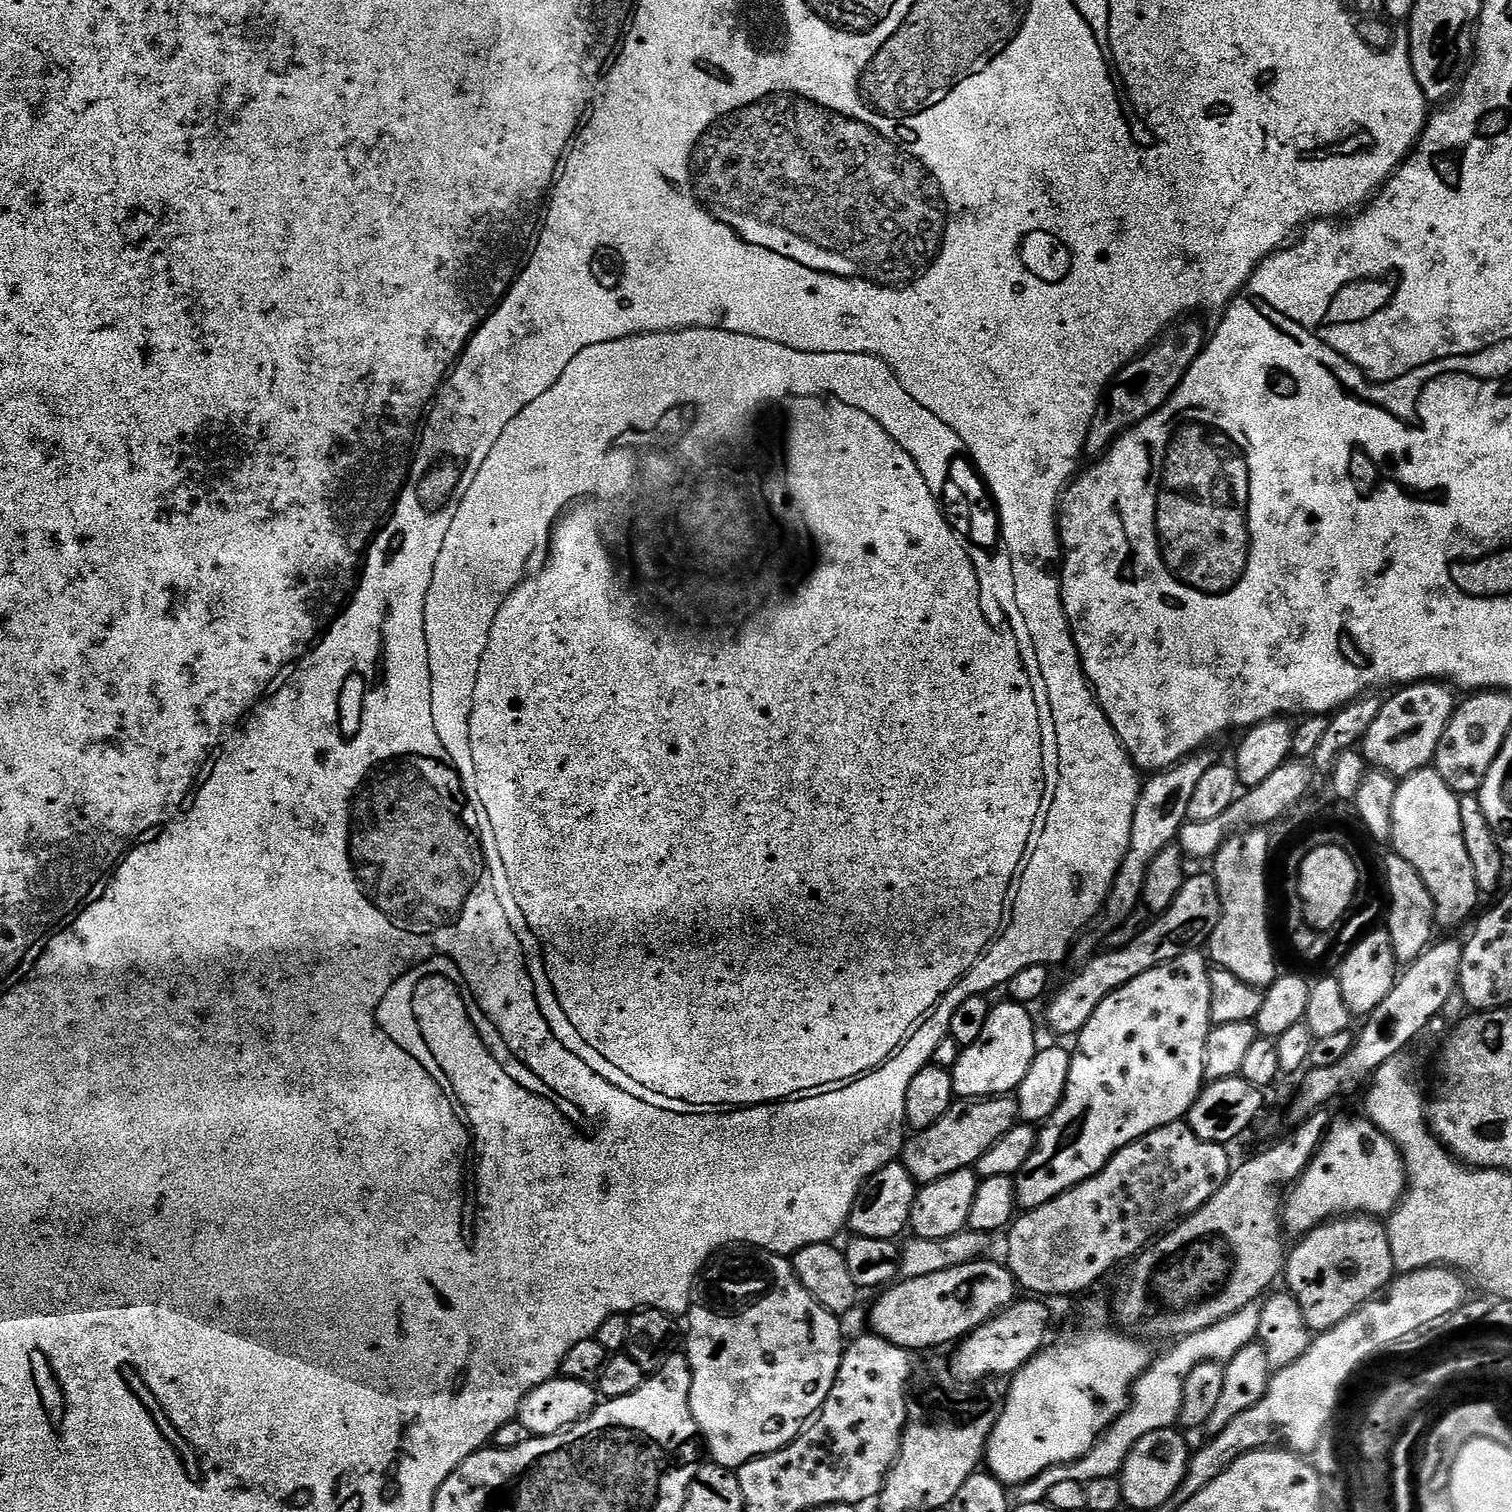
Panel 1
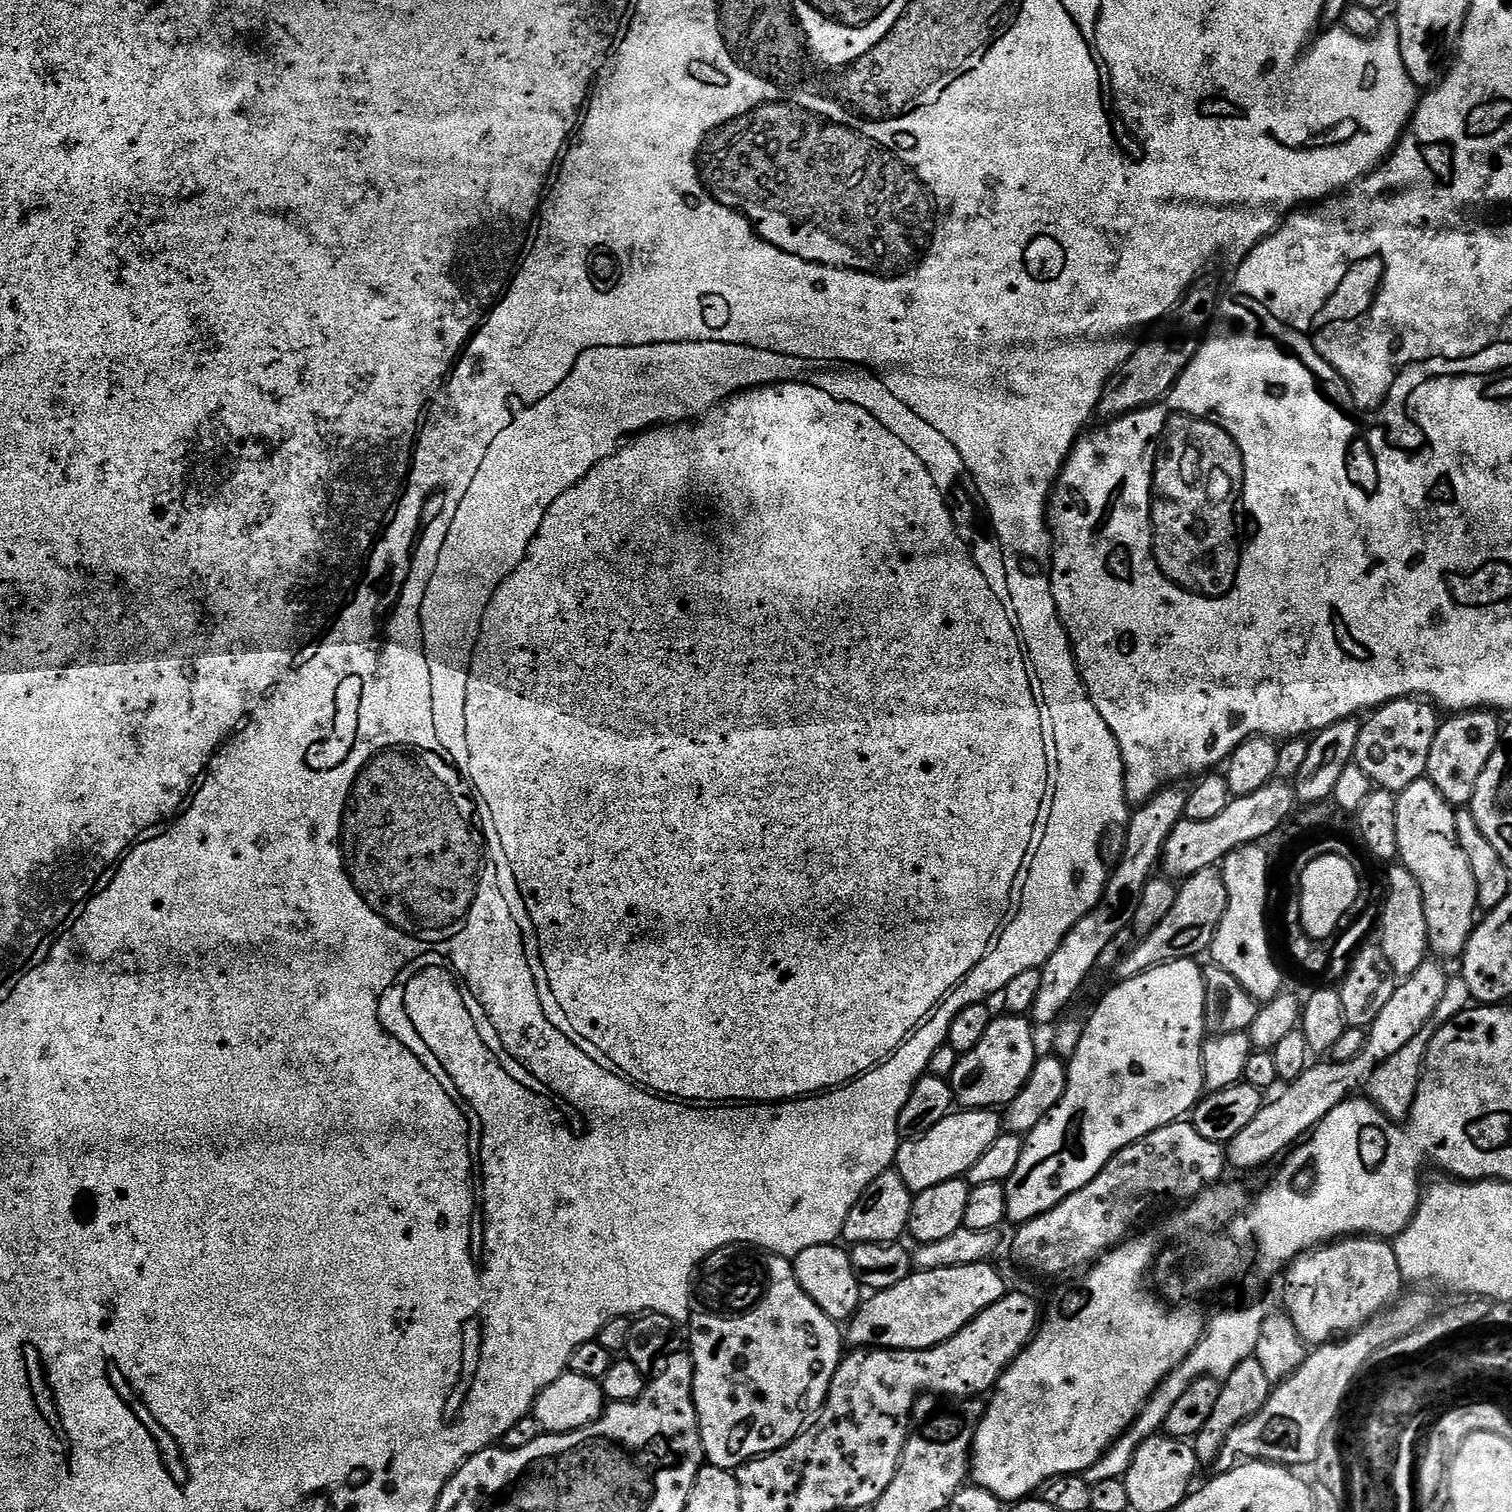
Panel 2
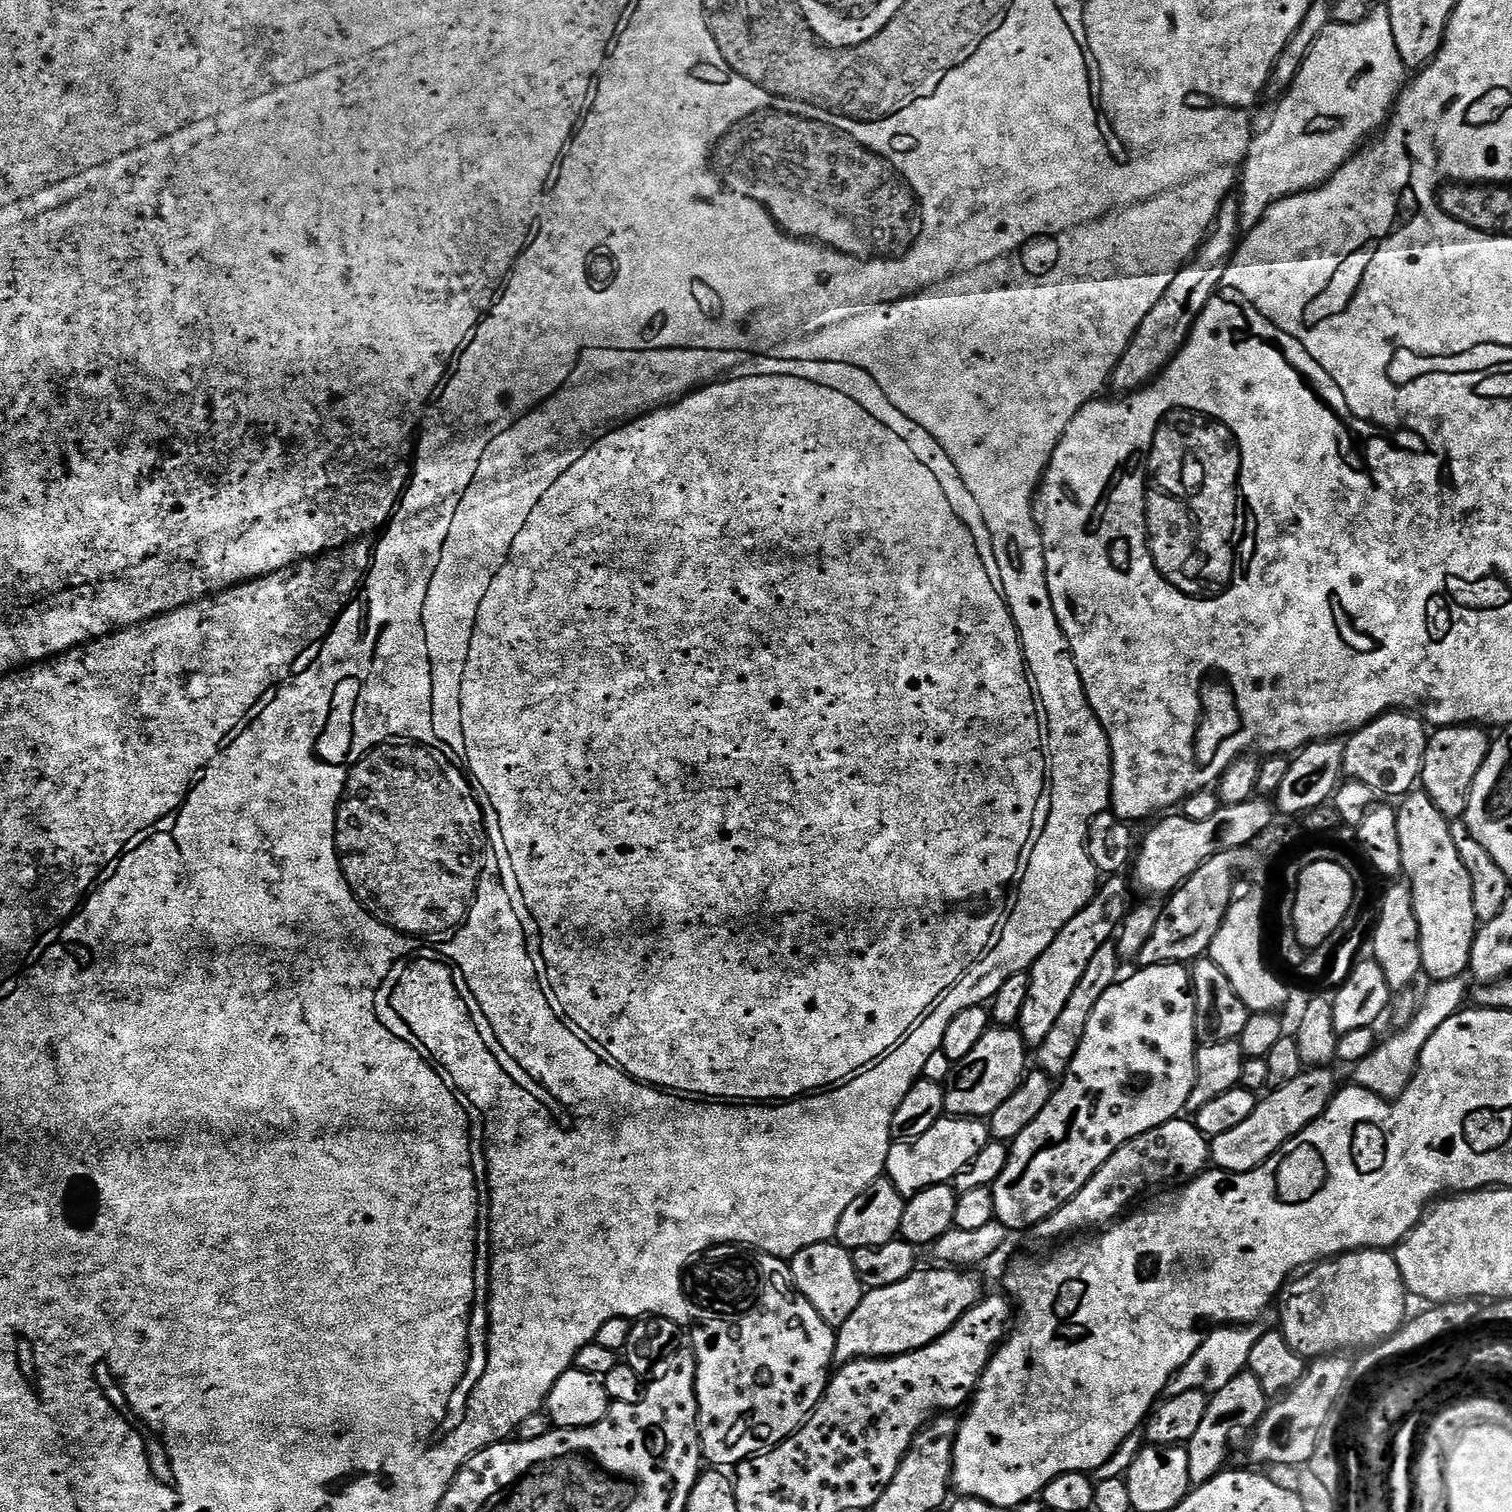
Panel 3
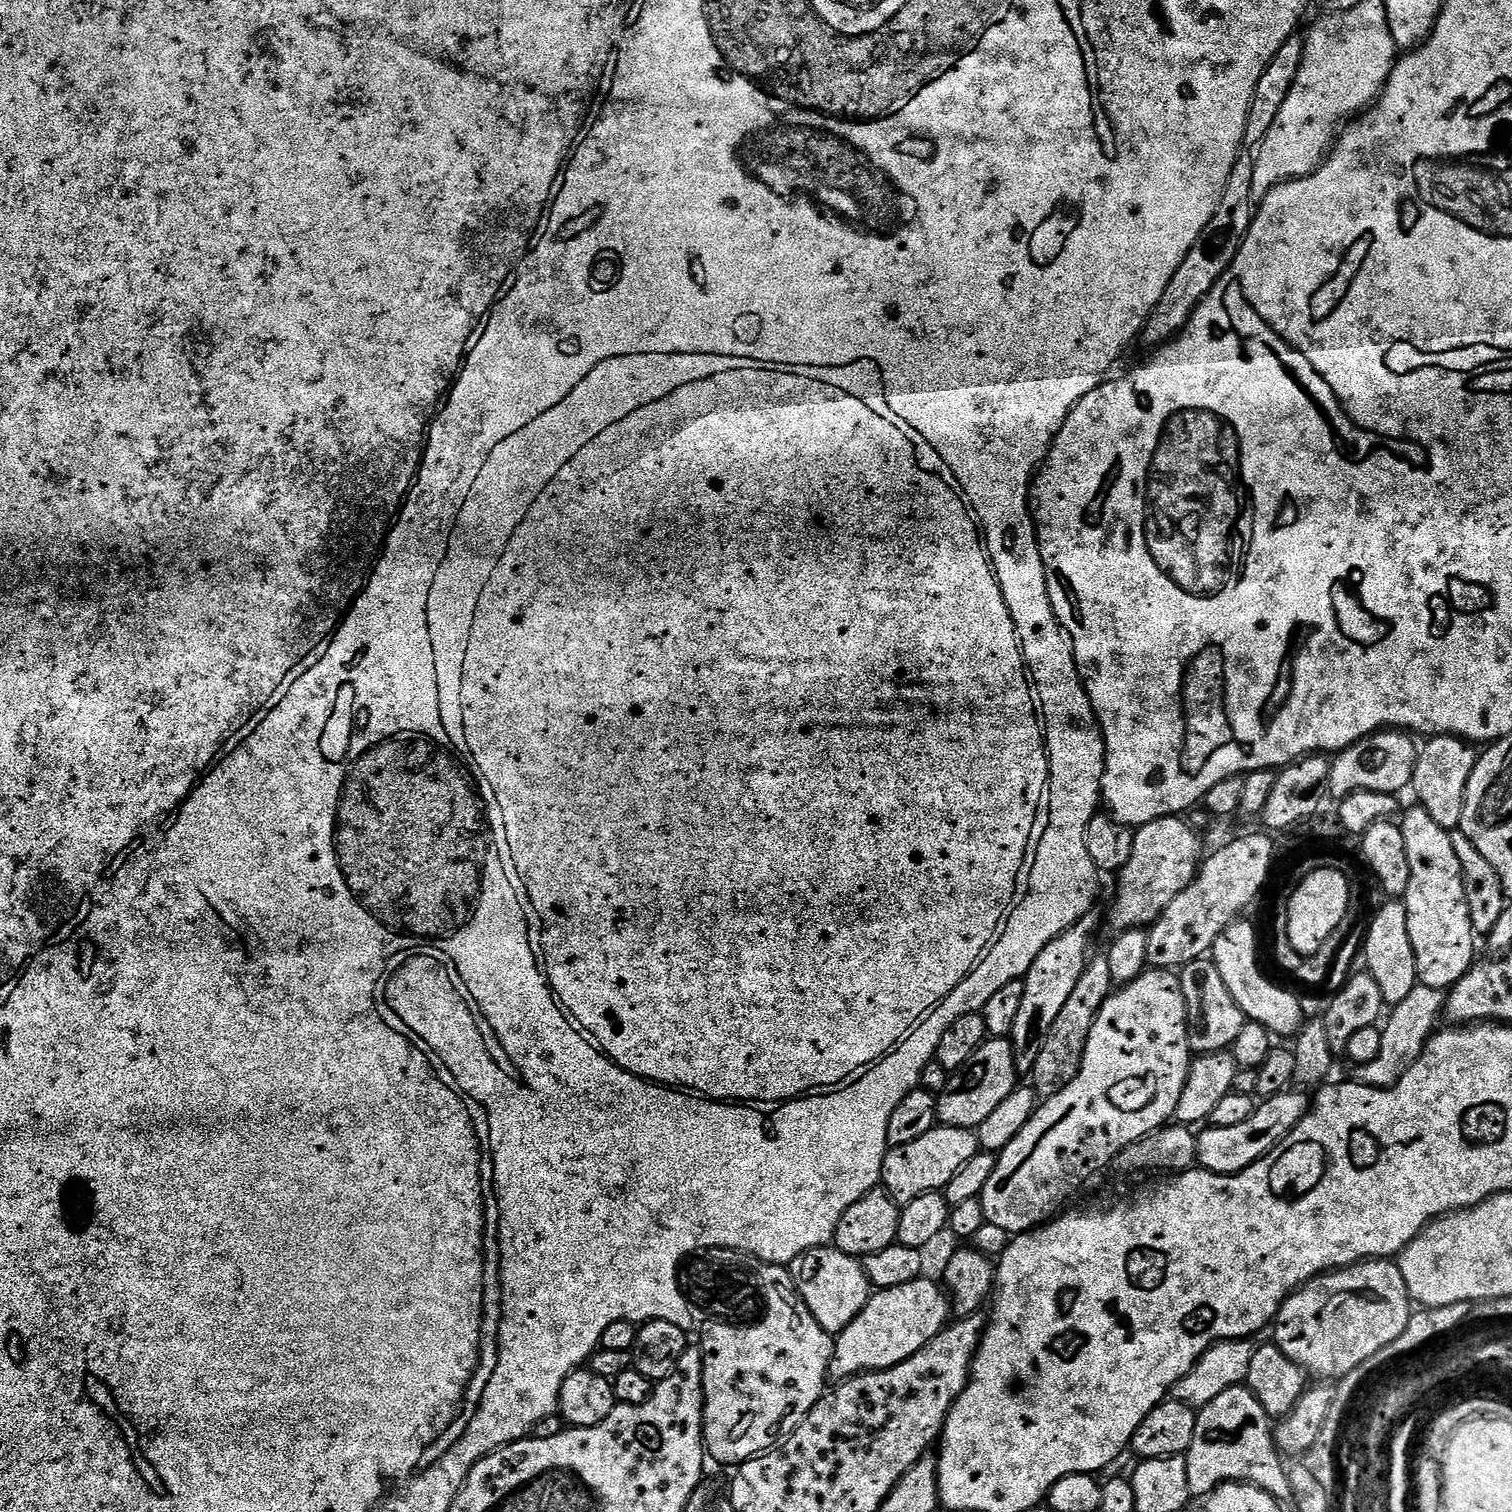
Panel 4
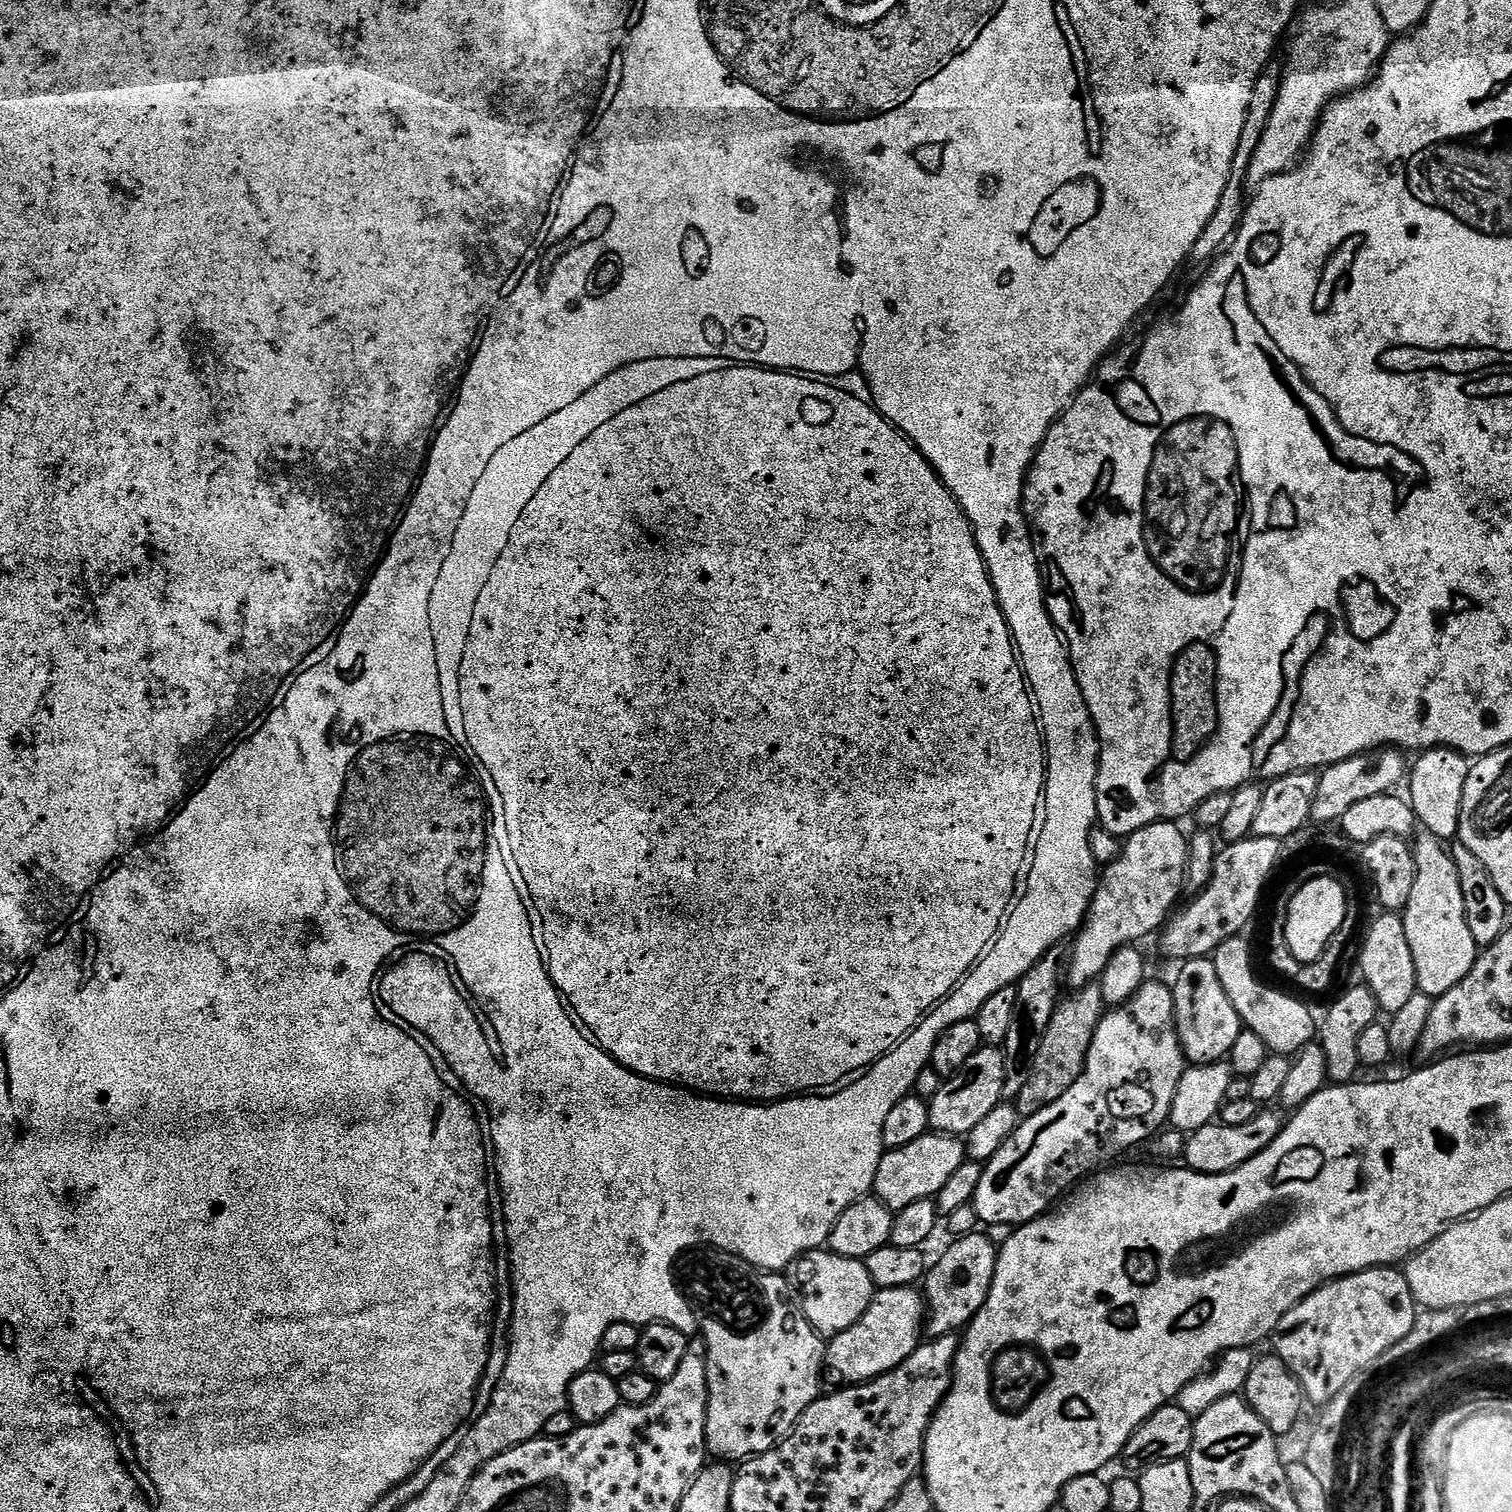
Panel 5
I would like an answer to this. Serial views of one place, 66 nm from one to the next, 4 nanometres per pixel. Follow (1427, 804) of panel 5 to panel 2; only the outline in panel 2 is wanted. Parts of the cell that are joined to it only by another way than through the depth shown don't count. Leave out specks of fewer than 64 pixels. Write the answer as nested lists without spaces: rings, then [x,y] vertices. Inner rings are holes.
[[[1473,710],[1470,712],[1458,712],[1447,717],[1448,721],[1441,723],[1434,734],[1434,746],[1430,746],[1430,758],[1426,778],[1436,787],[1438,794],[1446,798],[1446,802],[1453,806],[1471,805],[1474,798],[1474,790],[1478,786],[1478,778],[1482,778],[1482,770],[1486,770],[1486,762],[1490,762],[1490,754],[1500,741],[1502,720],[1495,711]]]

